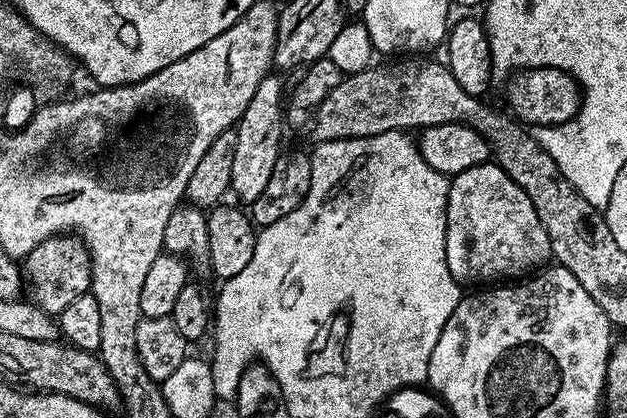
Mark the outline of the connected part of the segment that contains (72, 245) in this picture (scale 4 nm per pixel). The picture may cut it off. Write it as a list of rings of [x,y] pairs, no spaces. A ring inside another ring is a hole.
[[[73,233],[53,235],[32,253],[24,257],[24,275],[28,280],[28,291],[31,291],[32,302],[49,315],[57,317],[75,297],[87,294],[92,281],[92,265],[90,264],[90,249],[81,237]]]

